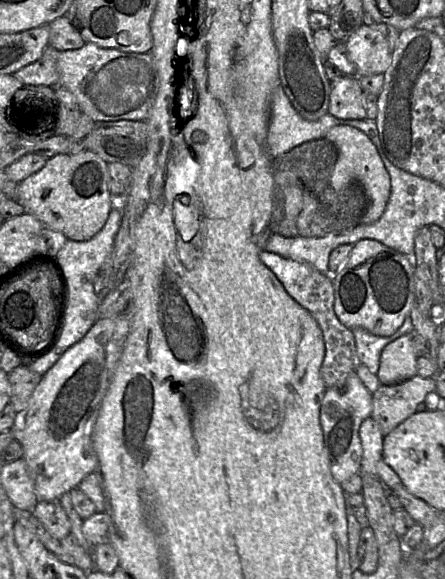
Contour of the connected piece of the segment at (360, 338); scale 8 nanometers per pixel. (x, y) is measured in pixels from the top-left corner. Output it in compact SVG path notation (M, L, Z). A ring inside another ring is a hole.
M411 316L406 317L399 329L390 336L377 336L361 327L350 329L355 338L357 365L367 366L376 375L379 371L380 356L384 347L400 336L415 332Z

